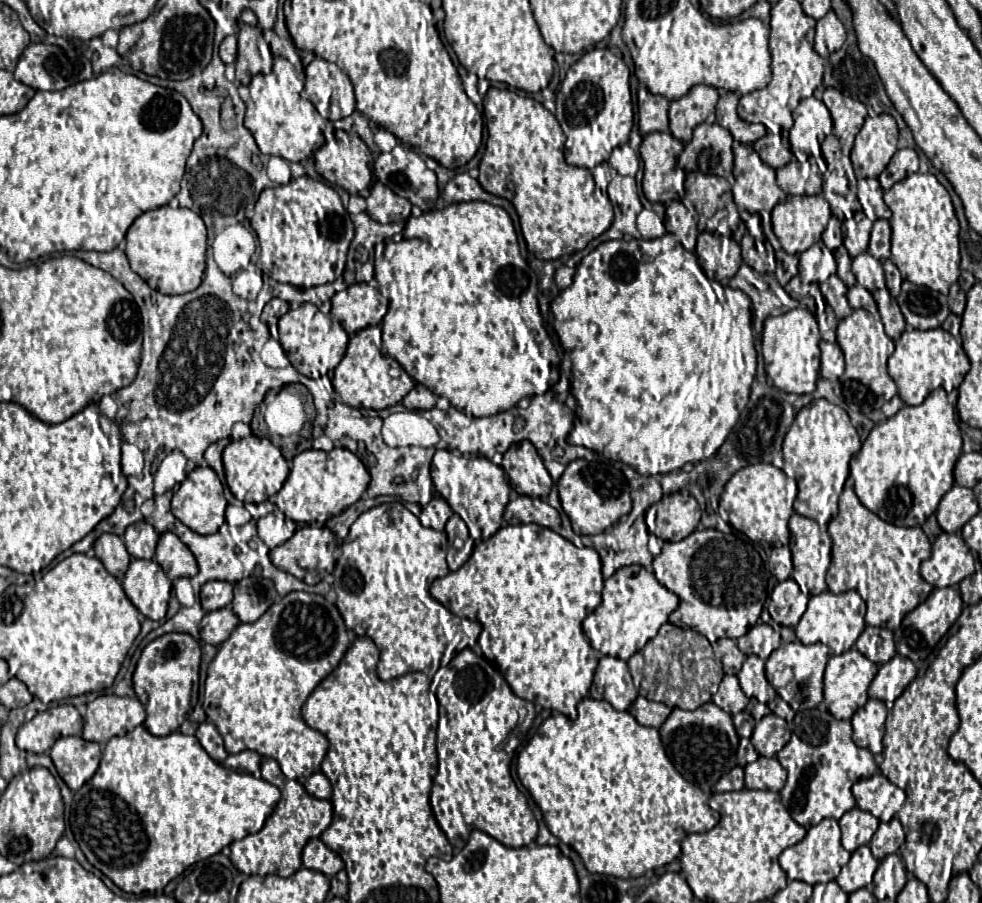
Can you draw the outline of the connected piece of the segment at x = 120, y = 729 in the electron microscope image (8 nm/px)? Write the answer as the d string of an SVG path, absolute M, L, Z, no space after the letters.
M116 694L98 696L88 704L82 738L88 742L108 742L114 736L132 732L144 718L146 712L138 698L120 698Z

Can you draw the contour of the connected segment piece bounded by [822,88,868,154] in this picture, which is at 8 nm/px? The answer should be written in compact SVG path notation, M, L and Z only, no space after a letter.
M826 88L822 100L824 100L824 104L828 106L828 110L832 114L834 134L838 136L838 140L842 144L842 150L846 154L850 154L854 138L860 132L860 128L862 128L862 124L868 116L866 106L862 102L850 98L850 96L844 96L836 88Z

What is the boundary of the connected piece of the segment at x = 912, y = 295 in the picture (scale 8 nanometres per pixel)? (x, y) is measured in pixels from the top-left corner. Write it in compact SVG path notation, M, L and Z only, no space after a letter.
M902 282L898 304L906 318L906 324L916 330L940 328L950 314L946 296L926 286L914 286L910 282Z

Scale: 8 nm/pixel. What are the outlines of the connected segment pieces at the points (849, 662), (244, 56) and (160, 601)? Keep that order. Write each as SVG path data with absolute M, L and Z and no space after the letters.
M856 648L848 650L840 656L832 656L828 660L826 674L824 674L824 702L826 702L828 710L840 720L850 720L854 716L854 712L866 704L868 686L874 680L876 672L878 672L878 666L874 662L870 662L866 656L862 656Z
M238 22L238 60L236 78L240 84L248 86L250 78L258 73L270 73L272 52L263 34L256 26Z
M132 559L122 580L122 588L130 602L150 620L166 616L172 582L153 559Z

